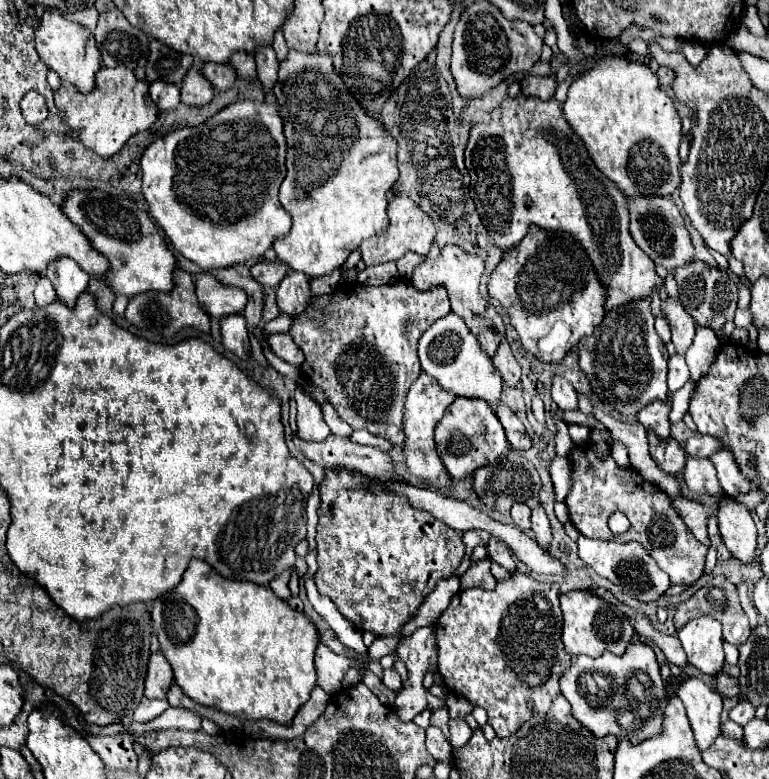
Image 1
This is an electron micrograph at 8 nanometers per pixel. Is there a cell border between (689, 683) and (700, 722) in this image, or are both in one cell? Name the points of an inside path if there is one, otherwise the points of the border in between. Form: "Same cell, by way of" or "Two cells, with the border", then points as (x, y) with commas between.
Same cell, by way of (701, 706)

